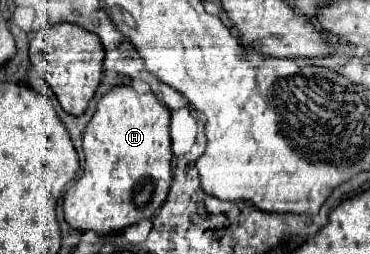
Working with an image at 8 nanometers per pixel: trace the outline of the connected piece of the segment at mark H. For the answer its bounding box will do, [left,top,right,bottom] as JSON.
[64,87,172,235]

